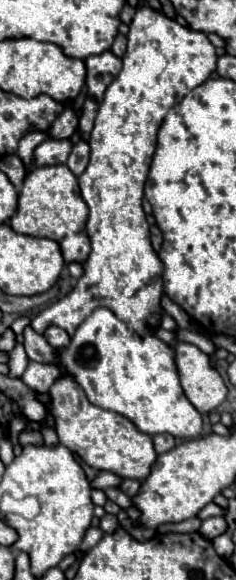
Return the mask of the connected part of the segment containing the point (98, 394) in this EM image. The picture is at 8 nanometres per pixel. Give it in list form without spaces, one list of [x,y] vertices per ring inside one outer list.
[[[105,307],[95,309],[91,317],[79,325],[69,347],[59,353],[59,363],[29,361],[21,379],[33,391],[43,393],[63,371],[83,387],[93,405],[127,417],[147,435],[169,433],[179,439],[195,439],[203,429],[199,411],[183,395],[173,349],[157,337],[141,339],[133,335],[131,329]]]

